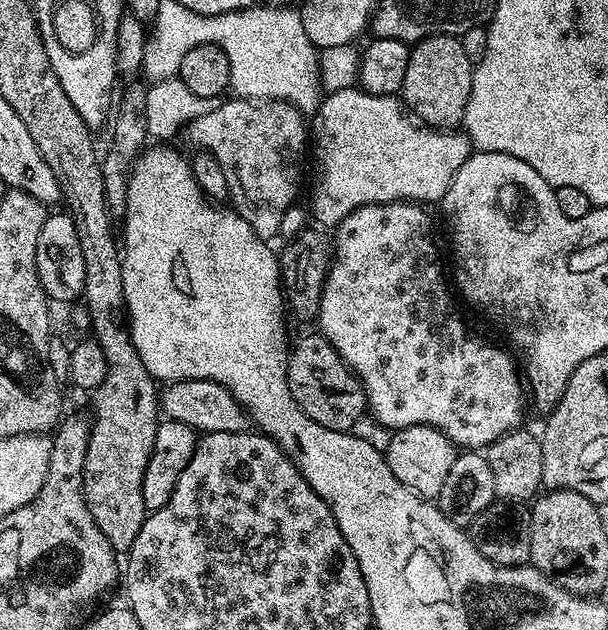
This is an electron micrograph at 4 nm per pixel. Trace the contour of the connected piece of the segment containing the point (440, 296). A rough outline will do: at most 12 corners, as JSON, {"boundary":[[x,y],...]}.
{"boundary":[[412,201],[333,230],[316,324],[387,430],[523,424]]}

